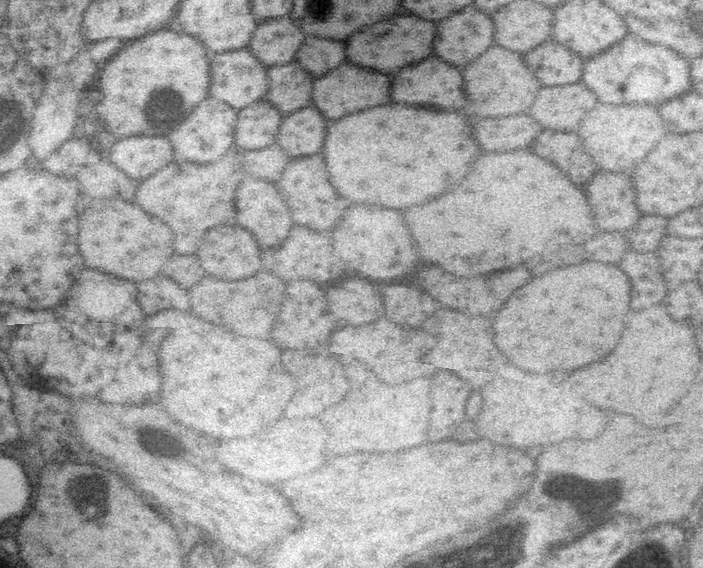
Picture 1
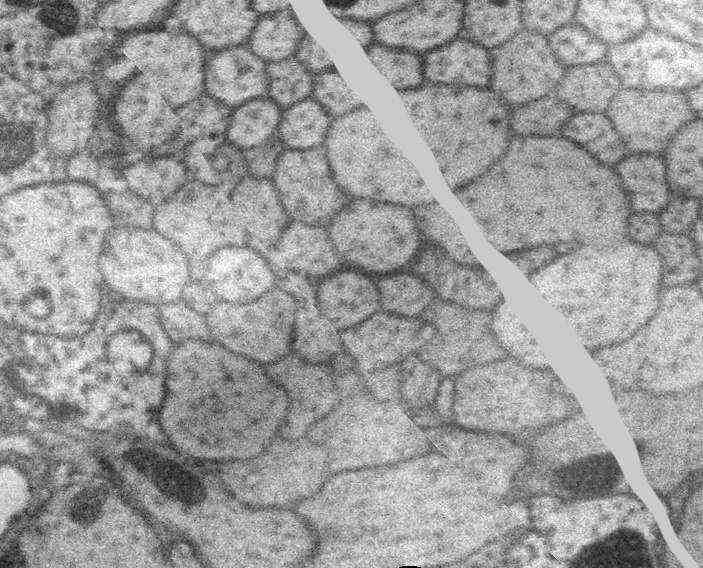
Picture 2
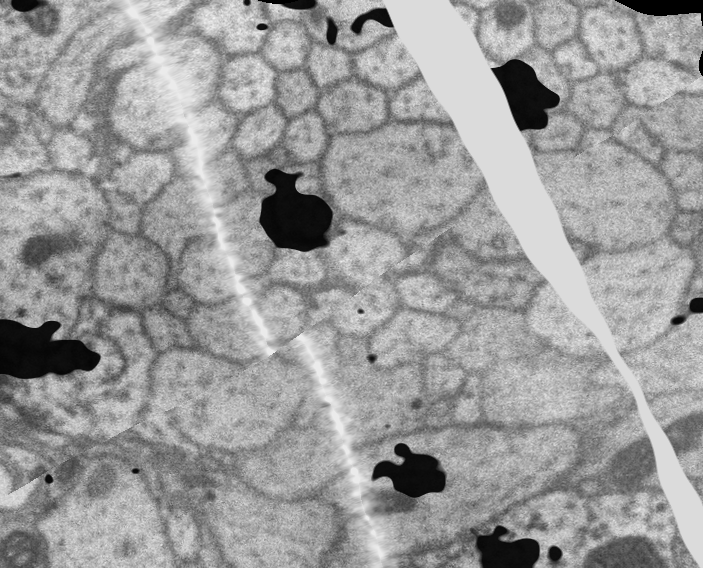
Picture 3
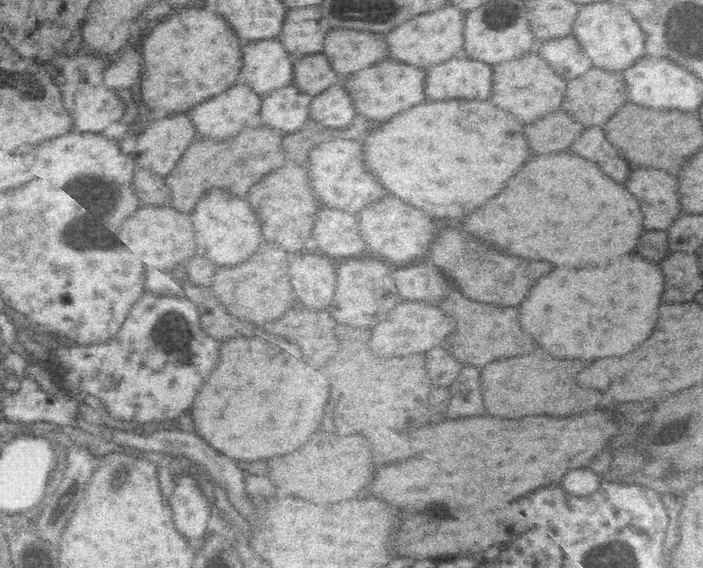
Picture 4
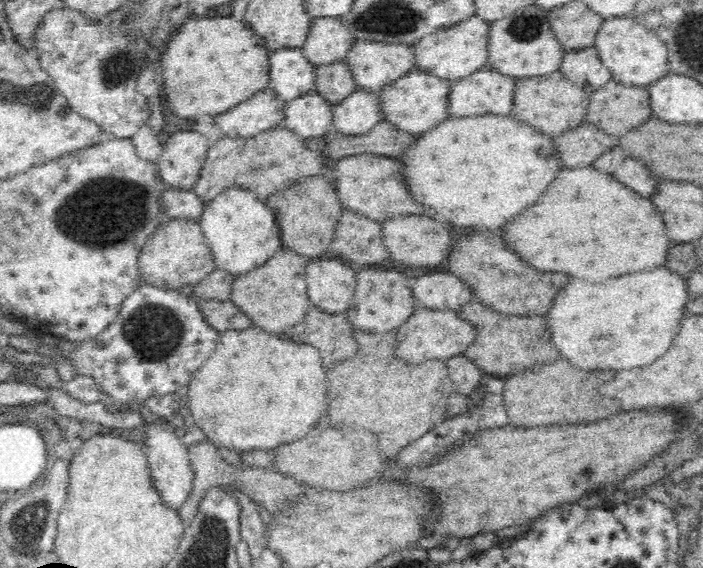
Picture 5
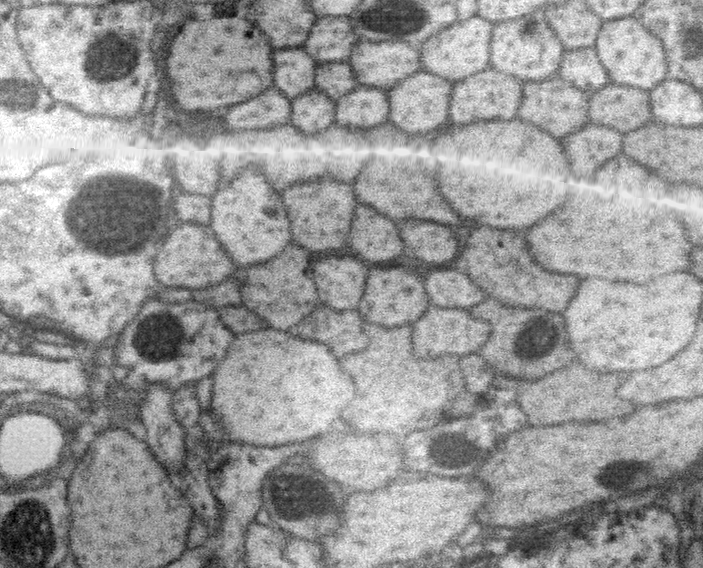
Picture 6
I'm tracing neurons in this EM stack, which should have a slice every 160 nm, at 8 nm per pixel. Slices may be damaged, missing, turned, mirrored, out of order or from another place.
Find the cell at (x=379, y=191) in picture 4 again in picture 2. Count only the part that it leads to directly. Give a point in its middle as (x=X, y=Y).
(x=309, y=195)

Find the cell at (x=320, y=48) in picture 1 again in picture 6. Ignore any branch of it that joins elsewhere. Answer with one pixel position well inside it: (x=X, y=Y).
(x=380, y=65)

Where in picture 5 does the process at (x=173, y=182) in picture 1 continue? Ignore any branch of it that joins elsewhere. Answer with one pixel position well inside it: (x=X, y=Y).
(x=263, y=165)

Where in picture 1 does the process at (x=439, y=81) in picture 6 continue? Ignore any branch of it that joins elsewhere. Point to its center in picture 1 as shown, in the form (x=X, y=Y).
(x=348, y=89)

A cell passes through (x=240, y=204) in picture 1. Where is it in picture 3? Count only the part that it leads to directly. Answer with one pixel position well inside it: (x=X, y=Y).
(x=246, y=225)

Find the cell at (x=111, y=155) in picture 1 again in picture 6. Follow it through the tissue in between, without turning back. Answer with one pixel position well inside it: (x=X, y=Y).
(x=198, y=168)

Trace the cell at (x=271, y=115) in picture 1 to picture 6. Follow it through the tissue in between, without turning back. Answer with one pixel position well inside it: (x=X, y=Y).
(x=312, y=113)

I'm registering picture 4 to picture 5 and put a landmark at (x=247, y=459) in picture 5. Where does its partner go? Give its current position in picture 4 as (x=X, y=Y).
(x=261, y=470)

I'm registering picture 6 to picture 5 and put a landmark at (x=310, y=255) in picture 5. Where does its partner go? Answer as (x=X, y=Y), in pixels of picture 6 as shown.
(x=317, y=256)

